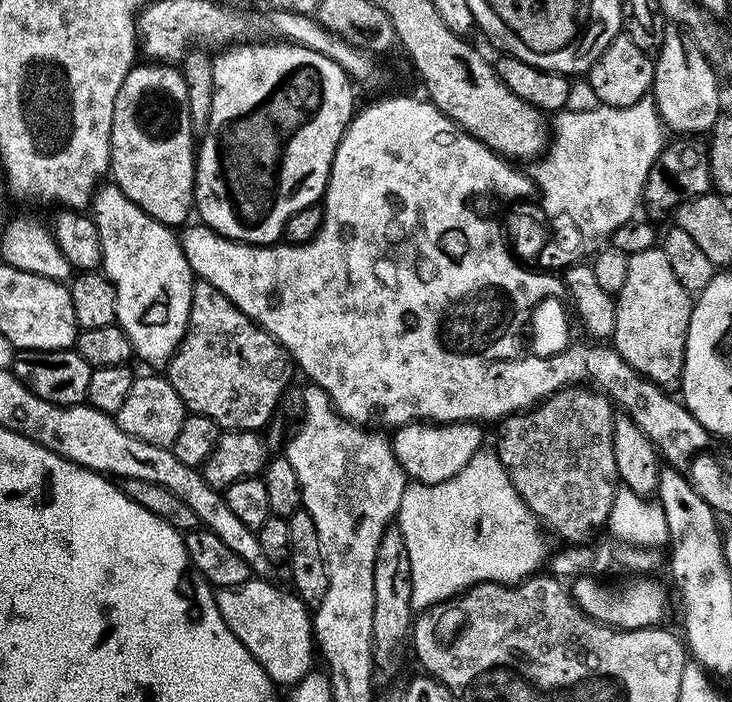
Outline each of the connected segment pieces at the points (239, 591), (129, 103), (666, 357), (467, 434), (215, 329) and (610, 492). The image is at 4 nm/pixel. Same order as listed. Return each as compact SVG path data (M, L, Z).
M249 578L239 588L217 588L216 605L230 630L250 650L277 686L291 686L313 671L314 620L308 605L291 591L279 592L268 578Z
M140 62L137 63L128 73L118 90L118 98L114 98L114 122L112 123L112 163L110 165L110 176L116 185L150 218L154 218L160 224L169 226L184 226L189 223L188 215L191 217L194 212L194 201L192 199L192 182L194 179L194 140L192 144L192 131L194 125L190 118L190 102L186 102L186 82L184 73L179 67L168 62Z
M657 246L650 250L642 250L642 254L634 254L628 258L626 283L622 290L615 293L616 301L616 329L610 338L611 347L628 363L641 378L660 385L668 390L679 385L680 375L684 369L684 355L686 354L686 334L690 326L693 297L678 282L670 261L666 258L663 247Z
M413 422L411 424L402 424L395 429L396 436L391 437L392 449L396 455L396 461L402 466L405 477L409 481L419 482L421 484L437 484L446 478L450 478L454 474L458 474L458 470L462 470L462 466L466 466L466 462L470 462L470 458L474 458L474 454L481 451L484 440L484 432L479 423L469 422L466 424L442 424L435 425L431 422Z
M197 279L193 283L188 325L176 353L166 365L166 378L174 390L178 390L189 413L197 412L210 418L221 430L237 428L255 432L263 429L263 424L275 414L292 380L292 372L292 357L266 329L258 327L250 317L242 314L242 310L238 310L226 294L214 290L210 282Z
M588 386L563 388L561 392L541 400L535 408L505 416L499 421L500 437L494 445L496 457L508 472L514 490L518 490L536 519L549 533L557 532L572 546L591 541L588 539L607 525L620 484L618 465L614 460L614 405L603 392L584 387Z

